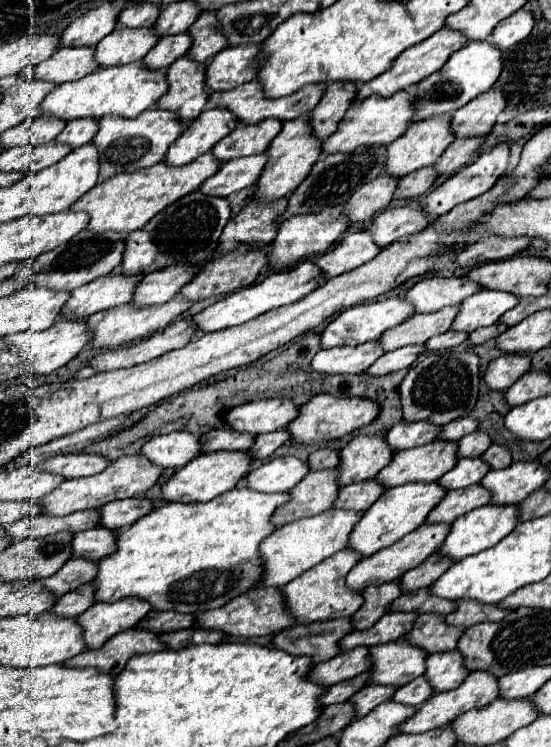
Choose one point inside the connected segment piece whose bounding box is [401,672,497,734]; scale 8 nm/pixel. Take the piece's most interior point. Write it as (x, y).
(478, 689)

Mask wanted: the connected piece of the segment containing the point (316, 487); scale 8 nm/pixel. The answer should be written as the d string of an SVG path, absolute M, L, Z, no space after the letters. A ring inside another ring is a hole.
M321 470L321 472L309 472L297 486L289 490L289 502L279 506L271 522L279 528L285 526L293 520L305 518L305 516L315 516L331 508L333 498L337 496L337 470Z

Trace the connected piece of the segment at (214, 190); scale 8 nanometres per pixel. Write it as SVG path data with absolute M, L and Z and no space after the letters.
M265 154L223 162L219 170L201 184L201 192L207 196L225 198L233 192L253 186L253 182L257 182L257 174L261 174L261 166L265 166Z

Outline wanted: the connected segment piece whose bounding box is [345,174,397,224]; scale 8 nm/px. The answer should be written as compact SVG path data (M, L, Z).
M379 174L373 182L363 184L347 202L345 202L345 216L349 224L361 224L371 220L379 210L389 206L393 198L393 190L397 186L395 178L387 174Z

